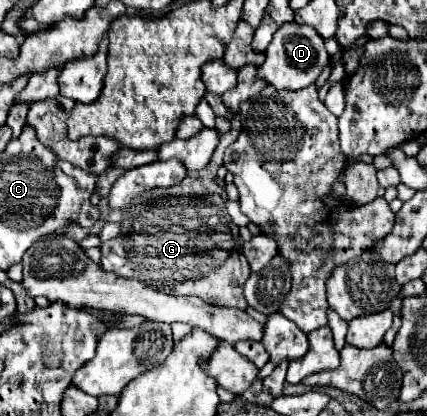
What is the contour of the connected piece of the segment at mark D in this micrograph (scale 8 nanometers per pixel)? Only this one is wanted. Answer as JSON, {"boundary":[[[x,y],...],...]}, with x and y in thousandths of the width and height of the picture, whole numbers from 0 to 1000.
{"boundary":[[[684,50],[684,55],[665,55],[642,79],[637,103],[623,118],[623,147],[604,161],[604,185],[623,190],[646,214],[693,219],[693,214],[712,214],[712,209],[731,204],[768,147],[773,147],[773,137],[759,113],[759,94],[740,79],[740,70],[698,60]]]}

